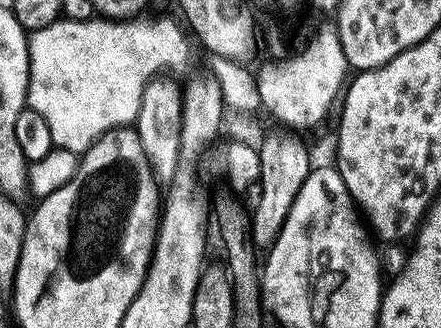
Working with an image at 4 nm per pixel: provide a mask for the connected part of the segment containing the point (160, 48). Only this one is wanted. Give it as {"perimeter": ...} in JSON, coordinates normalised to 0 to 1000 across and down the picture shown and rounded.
{"perimeter":[[[236,52],[150,58],[107,76],[66,107],[66,299],[63,323],[107,369],[122,451],[190,466],[263,387],[308,378],[324,284],[363,216],[410,204],[429,180],[429,131],[413,73],[392,58],[302,52],[290,64],[249,64]]]}

